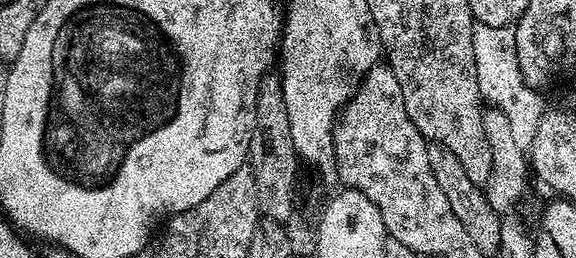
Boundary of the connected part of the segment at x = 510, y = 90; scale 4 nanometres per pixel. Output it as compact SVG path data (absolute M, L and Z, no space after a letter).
M473 22L472 44L474 45L474 69L478 77L481 100L506 113L506 121L510 121L514 142L520 148L531 148L534 133L538 133L538 121L542 121L546 104L540 96L543 94L524 79L518 61L515 26L499 27Z

